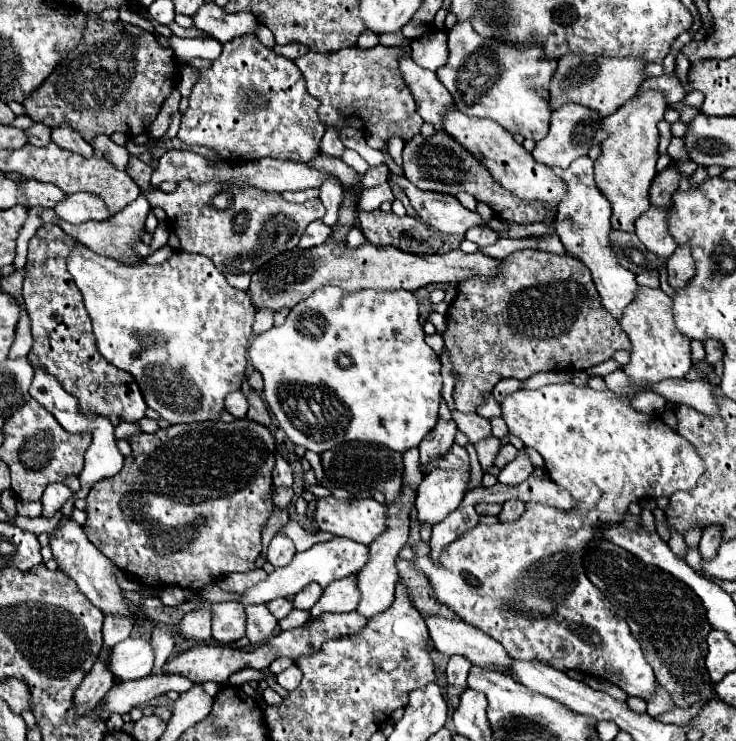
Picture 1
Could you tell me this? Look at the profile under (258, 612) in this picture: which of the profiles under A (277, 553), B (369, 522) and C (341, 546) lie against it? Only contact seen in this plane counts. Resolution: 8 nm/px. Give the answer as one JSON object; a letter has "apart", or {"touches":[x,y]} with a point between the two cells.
{"A":"apart","B":"apart","C":{"touches":[255,604]}}

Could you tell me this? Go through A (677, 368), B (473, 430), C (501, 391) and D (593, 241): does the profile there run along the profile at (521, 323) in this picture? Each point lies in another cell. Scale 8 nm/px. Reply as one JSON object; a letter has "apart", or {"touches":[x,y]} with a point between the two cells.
{"A":{"touches":[627,335]},"B":{"touches":[465,412]},"C":{"touches":[505,378]},"D":{"touches":[594,285]}}

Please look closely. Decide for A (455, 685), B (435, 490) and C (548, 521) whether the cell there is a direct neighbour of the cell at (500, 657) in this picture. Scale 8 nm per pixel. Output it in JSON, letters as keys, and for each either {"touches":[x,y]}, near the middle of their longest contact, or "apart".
{"A":{"touches":[463,656]},"B":"apart","C":{"touches":[488,635]}}

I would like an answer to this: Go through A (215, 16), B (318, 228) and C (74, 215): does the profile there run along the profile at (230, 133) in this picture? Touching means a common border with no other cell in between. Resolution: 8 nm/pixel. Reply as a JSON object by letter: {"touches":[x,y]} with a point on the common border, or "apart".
{"A":{"touches":[239,36]},"B":"apart","C":"apart"}

